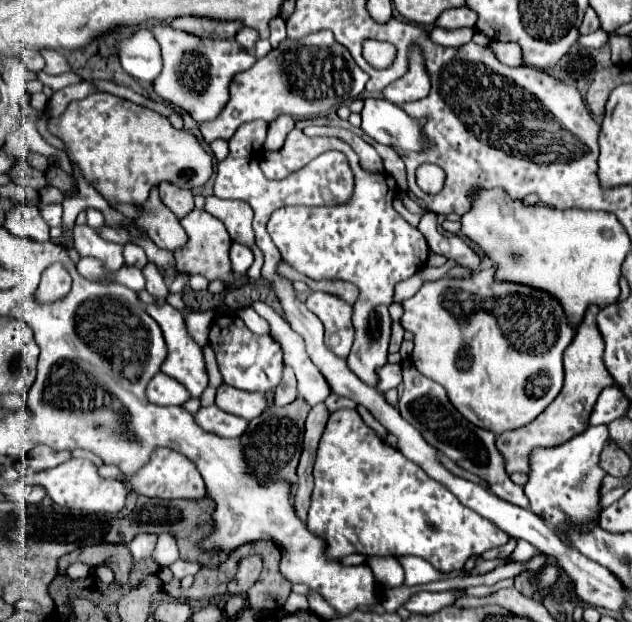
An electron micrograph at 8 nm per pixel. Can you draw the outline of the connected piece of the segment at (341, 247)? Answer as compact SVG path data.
M292 129L280 151L264 155L260 169L268 179L281 180L330 149L342 151L348 157L358 181L358 189L354 191L350 203L334 207L276 209L268 221L268 233L280 249L282 259L298 273L316 281L342 279L360 289L352 313L356 339L346 361L364 383L374 385L376 369L382 367L388 357L392 325L388 307L394 301L394 287L402 279L412 277L426 263L428 245L418 227L412 227L400 213L394 211L392 201L398 187L392 175L364 171L354 149L336 137L306 137L300 129Z

